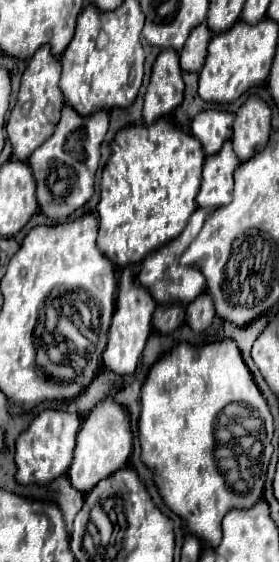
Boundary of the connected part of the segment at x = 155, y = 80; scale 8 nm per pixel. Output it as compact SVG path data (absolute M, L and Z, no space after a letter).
M165 49L153 65L151 81L145 93L143 121L151 125L161 117L171 115L181 105L183 91L185 91L185 85L181 79L179 53Z

